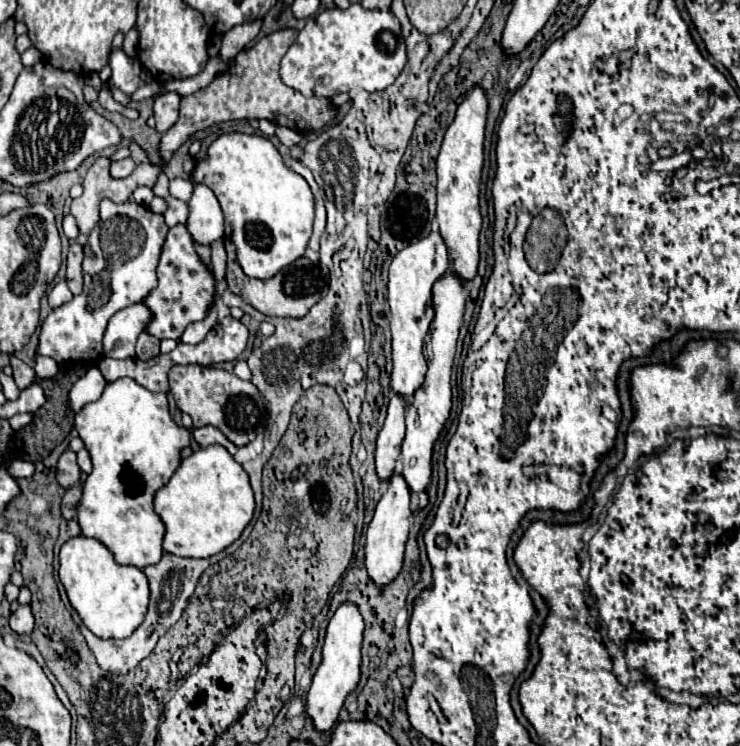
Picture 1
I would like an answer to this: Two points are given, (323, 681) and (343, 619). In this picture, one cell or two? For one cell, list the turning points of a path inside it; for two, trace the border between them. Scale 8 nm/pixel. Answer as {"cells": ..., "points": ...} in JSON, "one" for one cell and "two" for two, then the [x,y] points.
{"cells":"one","points":[[340,650]]}

